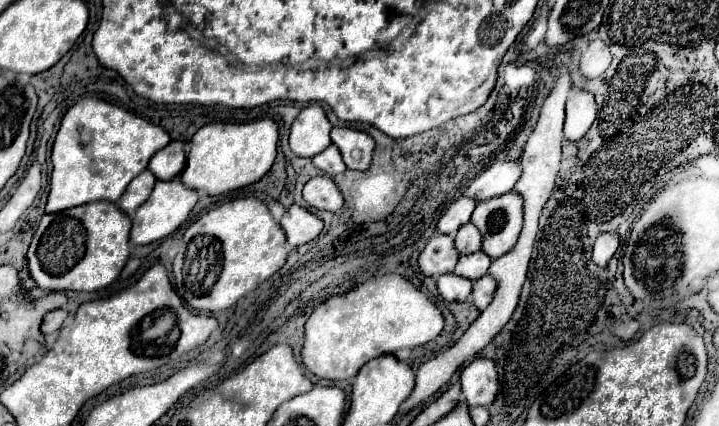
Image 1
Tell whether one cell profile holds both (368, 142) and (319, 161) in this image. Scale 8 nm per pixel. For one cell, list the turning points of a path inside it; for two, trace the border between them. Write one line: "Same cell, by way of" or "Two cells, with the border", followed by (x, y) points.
Two cells, with the border (332, 143), (336, 144), (337, 148), (339, 148), (343, 162), (347, 165), (347, 169)

